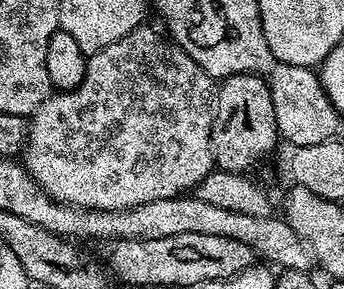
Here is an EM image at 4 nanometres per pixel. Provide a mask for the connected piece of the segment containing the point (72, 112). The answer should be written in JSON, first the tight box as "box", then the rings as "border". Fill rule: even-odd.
{"box":[21,27,216,210],"border":[[[137,27],[129,34],[125,34],[125,38],[90,53],[87,57],[87,73],[85,78],[81,78],[77,87],[68,92],[56,91],[48,96],[45,102],[41,102],[38,110],[31,113],[27,125],[27,142],[21,153],[21,163],[29,175],[39,183],[41,190],[45,190],[45,194],[49,194],[49,198],[53,198],[57,203],[89,210],[129,210],[145,202],[190,193],[198,189],[199,183],[215,168],[211,149],[211,123],[215,117],[216,81],[197,62],[193,62],[191,55],[174,40],[168,38],[162,31],[154,32],[147,27]]]}

